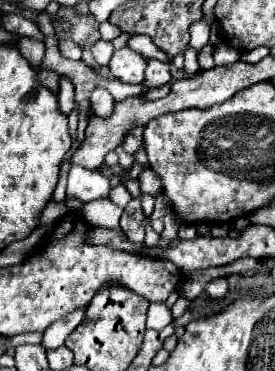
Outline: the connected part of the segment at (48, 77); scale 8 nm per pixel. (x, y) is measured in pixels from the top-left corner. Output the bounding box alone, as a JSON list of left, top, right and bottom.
[38,69,58,91]

